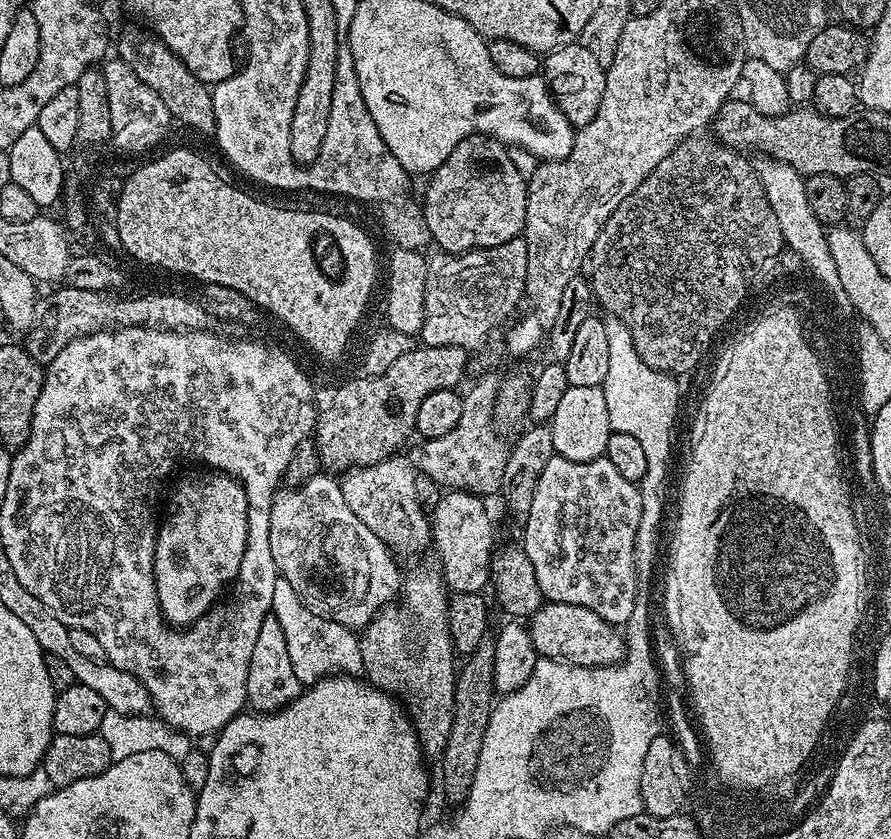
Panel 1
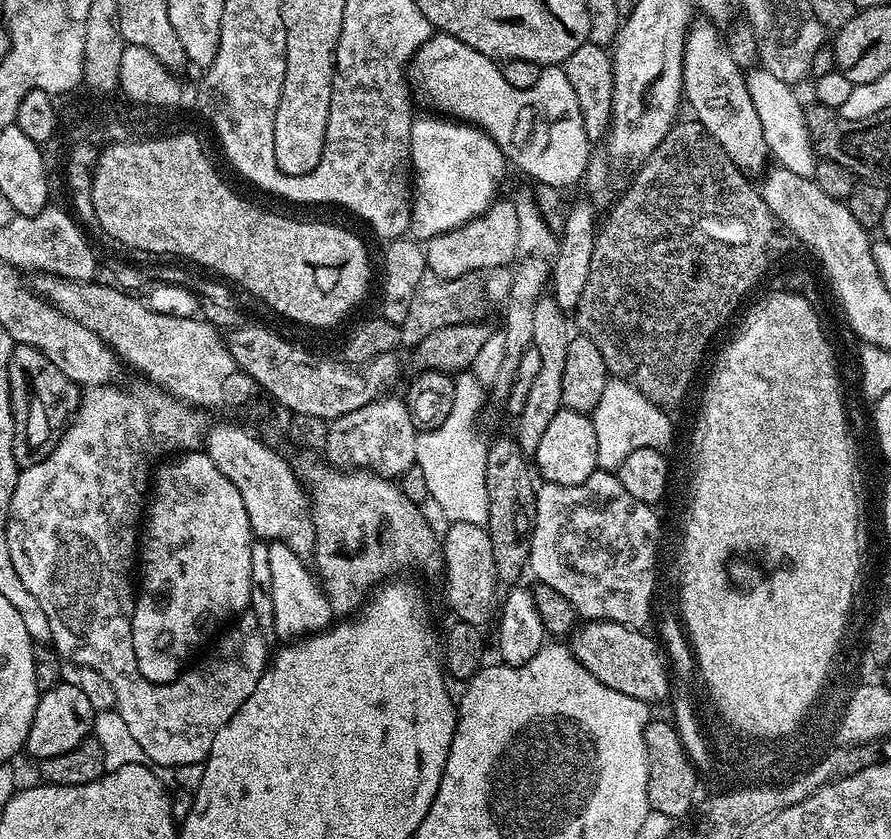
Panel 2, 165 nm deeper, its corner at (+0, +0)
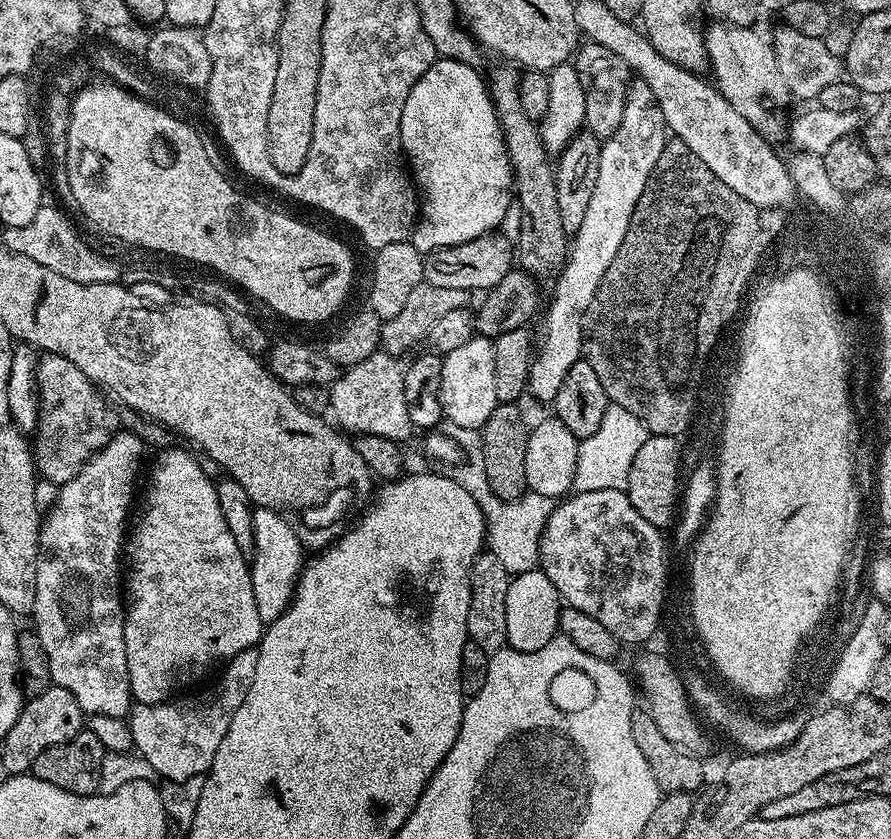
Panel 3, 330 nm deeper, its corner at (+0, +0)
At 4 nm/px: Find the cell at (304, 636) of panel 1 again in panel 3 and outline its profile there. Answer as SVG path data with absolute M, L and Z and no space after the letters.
M256 508L252 513L254 546L250 553L250 571L254 603L258 606L258 618L265 626L272 624L288 609L296 595L296 586L306 563L306 549L298 534L274 510Z

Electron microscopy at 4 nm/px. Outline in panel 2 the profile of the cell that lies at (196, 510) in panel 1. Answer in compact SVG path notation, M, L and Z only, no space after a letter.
M188 450L179 458L172 458L161 463L155 469L154 483L151 485L150 492L152 497L146 508L148 540L144 544L144 572L148 572L148 577L144 579L140 612L136 612L136 656L140 656L140 668L144 668L144 676L152 676L152 680L168 680L168 676L176 676L176 668L180 668L180 660L193 659L194 653L203 649L223 624L229 623L237 614L249 611L252 593L250 554L254 543L254 533L250 526L250 518L246 514L246 502L242 502L242 494L238 494L238 486L234 486L234 482L230 482L230 478L226 478L226 474L218 470L218 466L214 466L207 451Z

